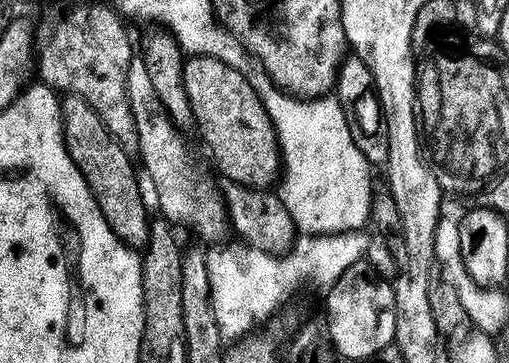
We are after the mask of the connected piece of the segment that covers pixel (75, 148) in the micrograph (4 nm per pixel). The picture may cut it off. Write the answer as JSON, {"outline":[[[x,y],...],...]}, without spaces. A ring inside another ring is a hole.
{"outline":[[[67,96],[62,101],[63,106],[63,137],[67,143],[67,149],[71,160],[81,170],[85,182],[101,214],[105,214],[105,222],[109,222],[109,230],[117,234],[117,238],[126,248],[132,250],[146,249],[151,237],[152,217],[147,216],[148,201],[143,199],[143,191],[139,185],[140,173],[135,173],[132,157],[109,134],[105,122],[85,102],[85,98]]]}

